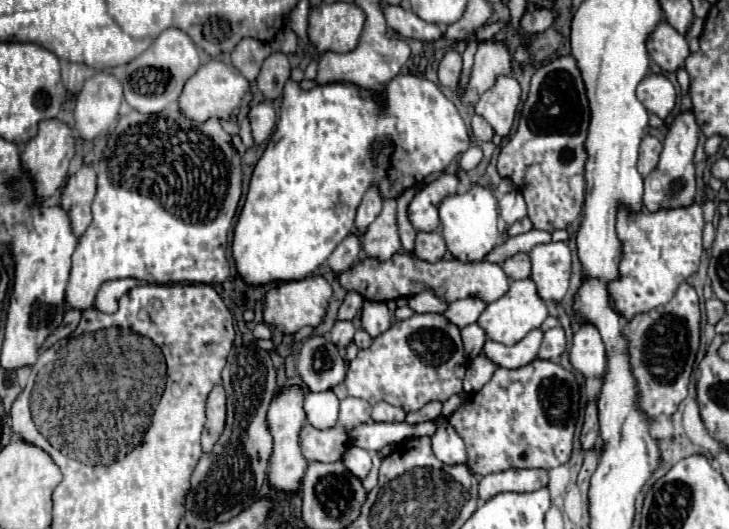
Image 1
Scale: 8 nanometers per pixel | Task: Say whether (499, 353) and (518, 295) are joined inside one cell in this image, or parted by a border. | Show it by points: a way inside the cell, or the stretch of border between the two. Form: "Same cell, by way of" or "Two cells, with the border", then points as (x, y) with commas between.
Two cells, with the border (488, 339), (512, 346), (517, 344), (519, 340), (522, 340), (531, 330), (540, 328)

